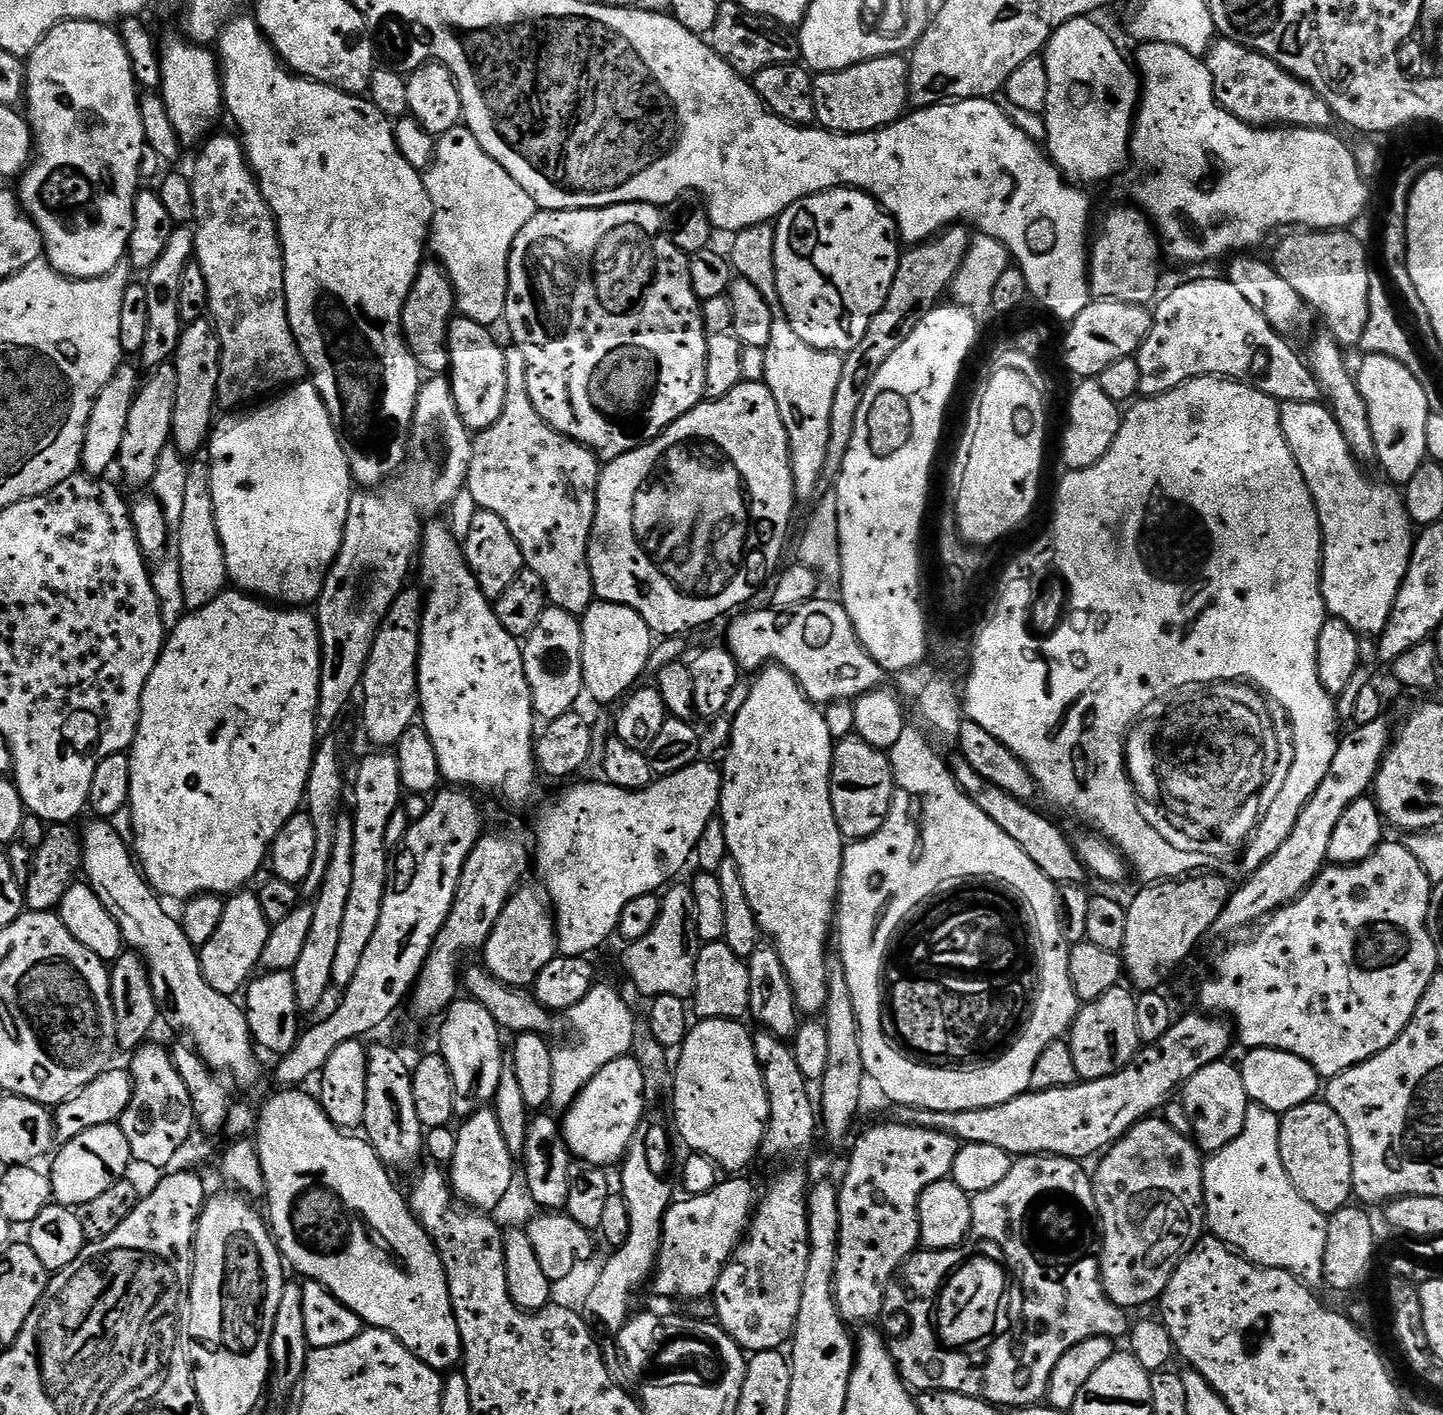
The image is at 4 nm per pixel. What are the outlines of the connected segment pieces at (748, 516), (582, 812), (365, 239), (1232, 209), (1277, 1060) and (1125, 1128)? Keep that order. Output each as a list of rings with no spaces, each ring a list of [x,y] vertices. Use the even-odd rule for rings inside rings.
[[[744,380],[734,390],[730,390],[730,394],[726,394],[726,398],[708,400],[705,403],[699,404],[697,408],[690,410],[682,418],[678,418],[678,422],[670,425],[658,438],[654,438],[648,444],[642,445],[638,450],[630,450],[630,454],[622,454],[618,458],[607,461],[603,465],[600,481],[596,484],[596,508],[636,508],[638,496],[642,492],[648,492],[648,466],[656,470],[662,486],[666,488],[668,486],[668,478],[670,478],[672,486],[678,486],[678,478],[690,476],[692,474],[692,462],[698,464],[698,466],[702,466],[702,468],[710,468],[710,472],[716,470],[718,472],[718,476],[716,476],[718,478],[716,480],[718,484],[710,492],[710,504],[706,508],[704,508],[704,504],[700,506],[696,518],[692,520],[690,530],[688,530],[688,522],[682,522],[686,526],[652,528],[648,534],[593,534],[592,532],[588,539],[588,565],[590,566],[590,574],[592,575],[592,584],[596,588],[596,596],[605,604],[621,604],[627,608],[632,608],[648,623],[648,627],[652,629],[653,633],[660,638],[684,636],[685,634],[689,634],[688,632],[694,631],[695,628],[702,627],[703,624],[714,623],[719,616],[724,616],[727,612],[733,611],[732,613],[735,613],[737,610],[748,606],[743,606],[743,604],[750,603],[759,594],[760,587],[767,582],[768,575],[772,571],[775,573],[781,567],[780,555],[783,554],[784,543],[788,540],[788,527],[792,524],[792,507],[797,507],[798,504],[796,491],[794,490],[792,455],[790,454],[790,446],[788,445],[786,426],[782,426],[782,414],[778,414],[778,402],[774,402],[774,394],[768,389],[767,384]]]
[[[697,762],[686,766],[686,770],[678,770],[678,774],[653,779],[645,788],[633,792],[607,782],[576,784],[545,810],[536,828],[536,840],[534,836],[534,872],[536,868],[544,879],[542,888],[554,913],[559,955],[587,957],[592,954],[588,952],[617,935],[622,910],[626,910],[634,898],[659,893],[690,864],[702,830],[706,830],[720,806],[721,769],[704,763]]]
[[[240,14],[235,19],[229,20],[219,36],[218,48],[220,64],[224,67],[224,104],[228,107],[233,122],[240,127],[239,139],[248,154],[248,162],[256,173],[256,181],[260,183],[264,201],[272,207],[272,215],[276,217],[276,226],[280,230],[280,242],[284,245],[284,289],[288,317],[292,333],[298,342],[298,350],[304,359],[307,375],[322,394],[330,410],[352,471],[353,481],[360,486],[382,484],[395,476],[408,459],[412,415],[416,409],[422,383],[422,370],[414,354],[410,354],[408,343],[404,340],[402,310],[414,286],[414,278],[420,272],[420,265],[425,263],[426,245],[430,240],[432,203],[424,185],[423,175],[414,166],[410,166],[406,158],[402,158],[396,145],[393,125],[375,108],[371,100],[360,94],[340,92],[326,84],[318,84],[296,75],[272,49],[272,43],[251,15]]]
[[[1145,44],[1139,45],[1140,53],[1137,54],[1136,60],[1134,59],[1135,67],[1138,69],[1138,80],[1142,85],[1142,91],[1140,93],[1140,102],[1138,105],[1138,111],[1134,117],[1134,127],[1132,130],[1132,139],[1130,141],[1130,156],[1131,159],[1136,159],[1136,169],[1132,172],[1132,196],[1137,205],[1143,211],[1147,212],[1149,217],[1154,221],[1154,227],[1162,241],[1163,251],[1172,260],[1177,260],[1180,264],[1204,264],[1207,260],[1220,260],[1223,261],[1225,258],[1231,258],[1237,254],[1247,253],[1249,250],[1256,250],[1256,247],[1263,242],[1268,236],[1268,231],[1271,228],[1284,228],[1287,224],[1296,224],[1292,226],[1303,226],[1308,230],[1344,230],[1352,224],[1360,215],[1364,212],[1364,207],[1368,204],[1368,184],[1366,181],[1365,173],[1360,171],[1359,166],[1356,164],[1356,159],[1352,157],[1352,149],[1346,143],[1343,144],[1338,137],[1335,136],[1335,131],[1325,130],[1322,128],[1253,128],[1250,124],[1244,124],[1238,118],[1234,118],[1234,114],[1230,114],[1225,108],[1220,107],[1220,103],[1216,100],[1216,95],[1212,89],[1212,79],[1210,78],[1210,70],[1208,69],[1207,63],[1201,57],[1190,54],[1186,50],[1182,50],[1178,46],[1170,46],[1169,44]]]
[[[1253,1048],[1243,1053],[1244,1061],[1238,1067],[1242,1074],[1242,1086],[1246,1086],[1249,1101],[1261,1104],[1266,1110],[1283,1114],[1294,1110],[1294,1106],[1308,1104],[1322,1092],[1322,1078],[1298,1054],[1283,1052],[1277,1048]]]
[[[1192,1012],[1175,1021],[1158,1042],[1141,1047],[1136,1056],[1125,1068],[1114,1075],[1101,1080],[1077,1082],[1071,1088],[1055,1088],[1045,1092],[1027,1091],[1023,1096],[1014,1098],[1002,1106],[990,1106],[982,1110],[962,1110],[961,1112],[939,1112],[938,1110],[922,1110],[921,1108],[895,1109],[895,1123],[909,1124],[915,1128],[934,1130],[942,1134],[955,1136],[961,1145],[985,1144],[998,1146],[998,1150],[1006,1150],[1013,1158],[1022,1156],[1065,1156],[1071,1160],[1087,1161],[1087,1156],[1095,1157],[1112,1147],[1120,1137],[1127,1134],[1138,1121],[1151,1117],[1164,1110],[1169,1103],[1177,1099],[1178,1093],[1198,1070],[1211,1064],[1221,1063],[1224,1056],[1234,1044],[1234,1028],[1227,1019],[1217,1018],[1212,1014]]]

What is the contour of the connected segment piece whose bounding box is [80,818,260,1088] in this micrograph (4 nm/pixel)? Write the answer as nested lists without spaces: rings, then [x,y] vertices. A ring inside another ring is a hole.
[[[92,818],[85,828],[82,828],[80,838],[82,853],[82,876],[86,883],[98,894],[98,902],[106,906],[110,918],[118,922],[118,930],[122,934],[125,945],[131,951],[137,952],[148,967],[148,977],[152,993],[156,999],[157,1013],[172,1028],[185,1032],[189,1036],[191,1047],[204,1059],[205,1064],[217,1074],[223,1074],[229,1081],[248,1088],[260,1076],[260,1060],[256,1057],[257,1045],[252,1039],[252,1031],[248,1025],[248,1013],[233,997],[218,994],[206,978],[202,978],[200,954],[197,948],[186,938],[179,919],[164,909],[165,901],[148,885],[144,873],[134,859],[133,849],[129,841],[120,836],[111,822],[104,818]]]

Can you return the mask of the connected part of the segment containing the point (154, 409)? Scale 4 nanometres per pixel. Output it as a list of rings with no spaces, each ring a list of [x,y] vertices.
[[[175,363],[159,364],[147,375],[143,377],[136,401],[132,403],[130,422],[126,422],[126,438],[122,438],[118,461],[119,467],[124,467],[124,476],[130,483],[144,486],[151,485],[154,470],[158,470],[158,458],[172,439],[174,408],[178,402],[178,370]]]

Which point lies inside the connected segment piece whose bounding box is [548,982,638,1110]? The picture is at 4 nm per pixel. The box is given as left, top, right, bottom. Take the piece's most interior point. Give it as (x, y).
(604, 1023)

